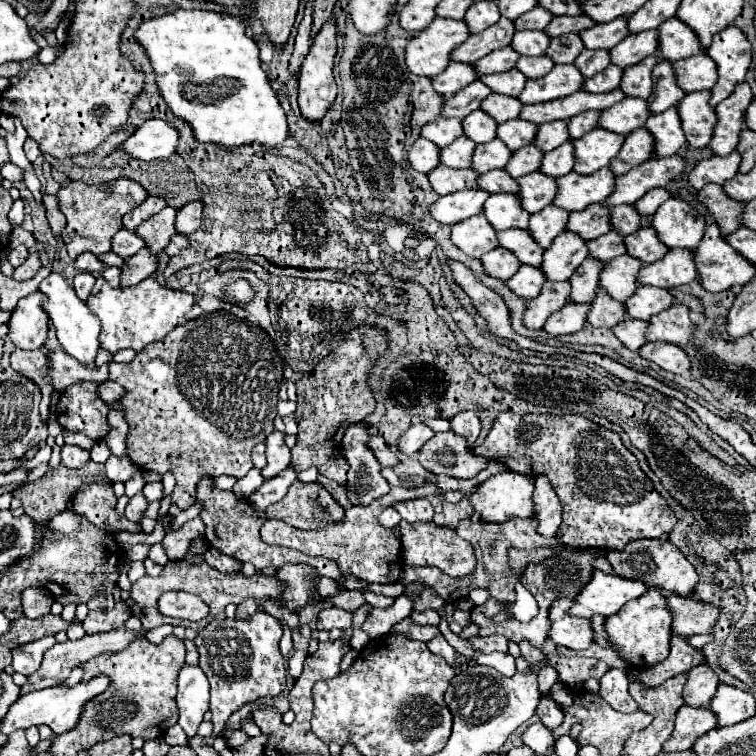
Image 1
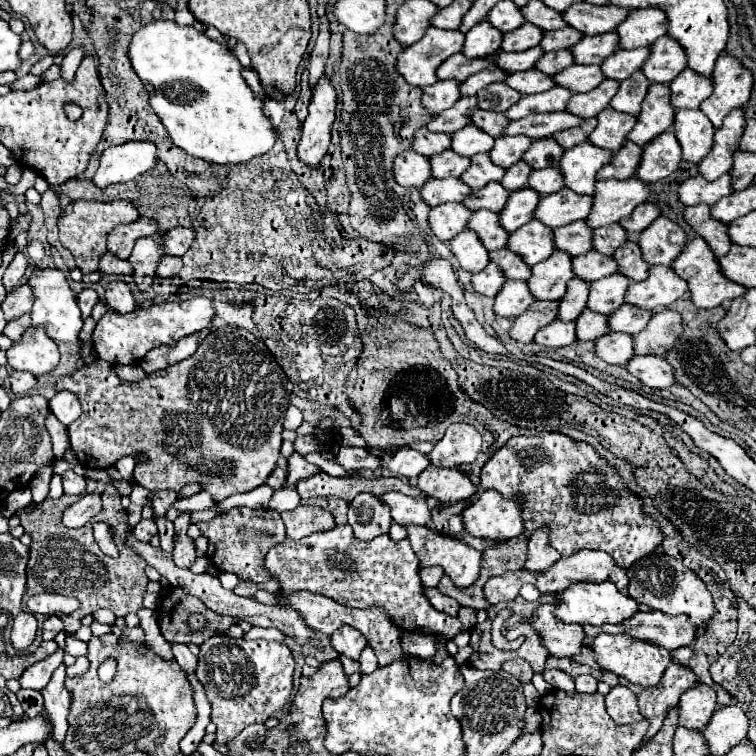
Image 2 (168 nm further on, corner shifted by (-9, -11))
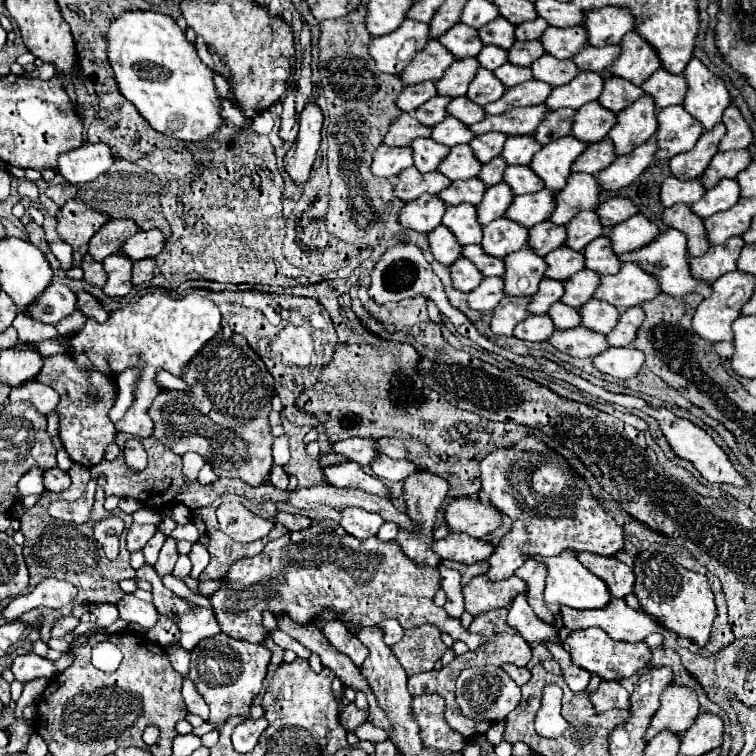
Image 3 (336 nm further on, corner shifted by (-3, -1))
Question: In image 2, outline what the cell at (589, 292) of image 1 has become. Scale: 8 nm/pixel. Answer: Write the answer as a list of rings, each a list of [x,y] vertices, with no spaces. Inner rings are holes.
[[[573,277],[571,283],[567,283],[567,293],[559,301],[557,319],[561,319],[561,321],[575,321],[579,317],[579,313],[587,305],[587,295],[589,295],[589,285],[583,279]]]

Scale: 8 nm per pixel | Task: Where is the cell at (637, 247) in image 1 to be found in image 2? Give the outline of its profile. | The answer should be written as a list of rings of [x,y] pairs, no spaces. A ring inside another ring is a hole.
[[[631,241],[623,243],[623,247],[619,247],[613,253],[613,259],[615,259],[615,263],[619,263],[619,273],[625,275],[627,279],[641,281],[647,277],[649,265],[643,261],[641,249],[637,243],[631,243]]]

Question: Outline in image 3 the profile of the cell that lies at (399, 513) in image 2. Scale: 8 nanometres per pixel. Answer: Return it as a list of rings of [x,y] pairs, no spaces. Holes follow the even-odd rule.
[[[357,463],[331,465],[331,467],[325,467],[323,473],[327,477],[327,483],[333,487],[353,487],[353,489],[361,489],[365,493],[371,493],[383,499],[391,499],[389,487],[375,475],[367,475]]]

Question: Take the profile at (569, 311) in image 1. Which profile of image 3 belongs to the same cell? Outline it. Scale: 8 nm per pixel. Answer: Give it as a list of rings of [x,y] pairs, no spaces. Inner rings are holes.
[[[529,315],[515,329],[515,337],[523,341],[545,341],[555,333],[555,325],[547,315]]]

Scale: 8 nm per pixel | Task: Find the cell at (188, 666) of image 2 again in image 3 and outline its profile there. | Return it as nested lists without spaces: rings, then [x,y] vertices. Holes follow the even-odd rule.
[[[125,595],[125,601],[121,601],[119,605],[119,617],[123,621],[133,621],[145,629],[151,629],[159,621],[159,613],[155,609],[155,605],[139,601],[135,595]]]

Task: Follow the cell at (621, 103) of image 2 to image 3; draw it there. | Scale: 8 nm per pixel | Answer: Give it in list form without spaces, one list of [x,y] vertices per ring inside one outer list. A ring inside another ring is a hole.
[[[607,77],[603,93],[599,97],[599,103],[605,105],[605,109],[611,109],[615,113],[619,113],[621,109],[629,107],[633,101],[637,101],[643,95],[643,89],[633,85],[631,81],[623,79],[623,77]]]

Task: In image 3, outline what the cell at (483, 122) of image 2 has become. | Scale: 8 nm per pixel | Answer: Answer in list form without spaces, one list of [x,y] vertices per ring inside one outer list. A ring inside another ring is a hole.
[[[457,97],[449,103],[449,115],[461,119],[465,125],[473,125],[485,119],[485,109],[467,97]]]

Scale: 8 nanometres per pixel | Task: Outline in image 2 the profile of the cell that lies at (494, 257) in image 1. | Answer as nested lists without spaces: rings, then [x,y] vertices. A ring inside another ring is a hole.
[[[489,263],[483,271],[479,271],[471,277],[473,289],[481,295],[487,295],[487,297],[495,297],[501,291],[503,281],[505,281],[503,273],[499,271],[499,267],[495,263]]]

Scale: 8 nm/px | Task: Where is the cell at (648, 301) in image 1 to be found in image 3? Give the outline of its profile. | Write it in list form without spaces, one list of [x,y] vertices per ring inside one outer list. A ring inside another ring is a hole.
[[[601,299],[587,301],[587,305],[583,305],[579,309],[579,313],[581,313],[581,325],[587,329],[593,329],[597,333],[609,333],[609,329],[615,329],[615,325],[621,317],[621,313],[613,305],[605,303]]]

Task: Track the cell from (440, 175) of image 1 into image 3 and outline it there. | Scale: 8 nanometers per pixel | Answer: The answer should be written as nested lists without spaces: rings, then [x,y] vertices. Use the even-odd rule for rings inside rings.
[[[409,167],[399,173],[399,181],[395,183],[395,193],[401,195],[405,201],[415,201],[425,193],[439,195],[443,189],[449,187],[449,183],[451,179],[447,179],[443,173],[437,171],[419,173],[415,167]]]

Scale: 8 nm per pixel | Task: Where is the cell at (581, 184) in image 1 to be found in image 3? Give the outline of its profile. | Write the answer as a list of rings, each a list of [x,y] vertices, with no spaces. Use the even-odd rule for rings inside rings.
[[[541,189],[529,195],[517,195],[505,217],[519,221],[521,225],[533,227],[541,221],[547,221],[555,211],[555,195],[553,189]]]

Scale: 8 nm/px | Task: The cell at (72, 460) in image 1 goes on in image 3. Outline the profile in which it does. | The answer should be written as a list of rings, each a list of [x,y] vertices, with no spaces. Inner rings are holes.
[[[51,467],[45,471],[45,489],[53,493],[61,493],[69,489],[71,485],[71,475],[59,467]]]

